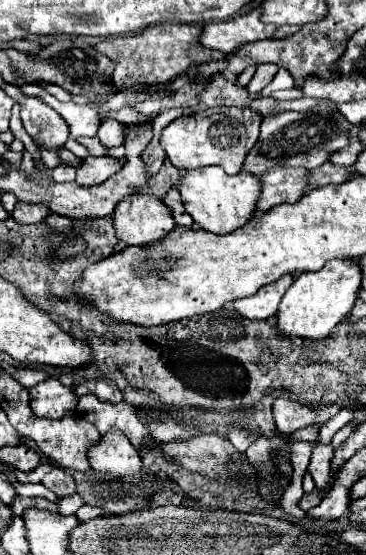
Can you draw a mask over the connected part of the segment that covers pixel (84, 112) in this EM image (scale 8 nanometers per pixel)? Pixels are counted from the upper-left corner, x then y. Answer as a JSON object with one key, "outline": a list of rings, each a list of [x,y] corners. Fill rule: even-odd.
{"outline":[[[24,84],[20,89],[29,96],[40,97],[43,102],[46,102],[51,108],[56,110],[70,126],[72,138],[80,138],[80,136],[96,136],[96,130],[100,126],[98,120],[98,106],[102,104],[102,100],[92,100],[86,102],[84,106],[74,106],[67,108],[68,102],[60,102],[54,97],[51,97],[38,84]]]}

